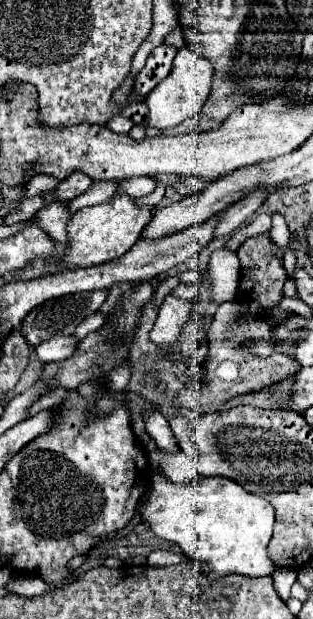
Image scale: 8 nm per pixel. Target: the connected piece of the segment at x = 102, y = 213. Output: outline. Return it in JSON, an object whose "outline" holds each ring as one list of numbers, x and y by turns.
{"outline":[[115,194,111,202,81,208,67,224,67,244,61,256,55,256,55,264,75,270,75,268,91,268,105,262,111,262,123,252,131,250,131,246,141,238,143,228,151,222,153,208,137,208,133,198,125,194]]}

